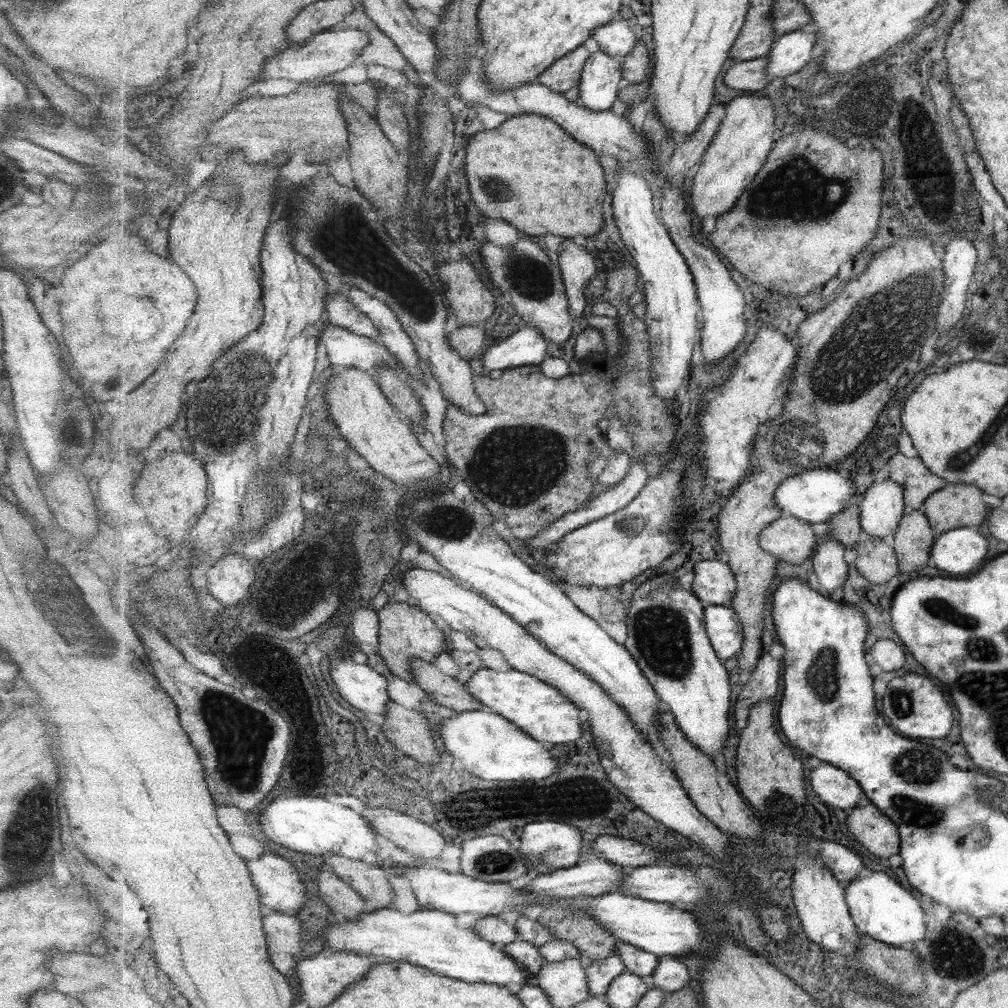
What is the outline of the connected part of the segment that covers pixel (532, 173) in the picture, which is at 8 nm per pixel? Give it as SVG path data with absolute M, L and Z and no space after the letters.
M531 113L511 116L501 128L477 134L471 144L468 142L467 160L464 162L463 168L467 172L465 175L469 176L473 200L489 218L515 224L528 235L557 234L564 238L593 236L605 224L603 202L610 194L607 192L602 157L547 116Z

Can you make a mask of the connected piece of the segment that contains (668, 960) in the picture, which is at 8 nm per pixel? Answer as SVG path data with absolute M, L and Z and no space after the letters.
M674 956L660 957L659 966L655 974L647 978L651 986L659 987L668 993L683 990L691 984L691 970L685 962L677 960Z

